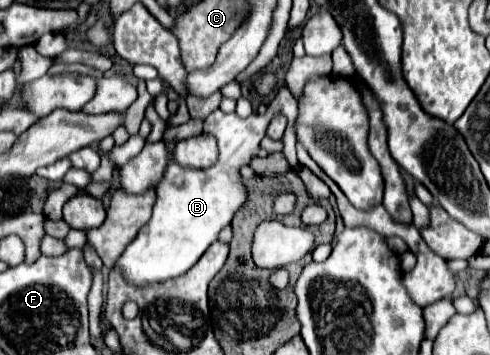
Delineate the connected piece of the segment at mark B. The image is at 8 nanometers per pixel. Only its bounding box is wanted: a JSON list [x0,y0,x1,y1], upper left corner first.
[113,86,299,288]

